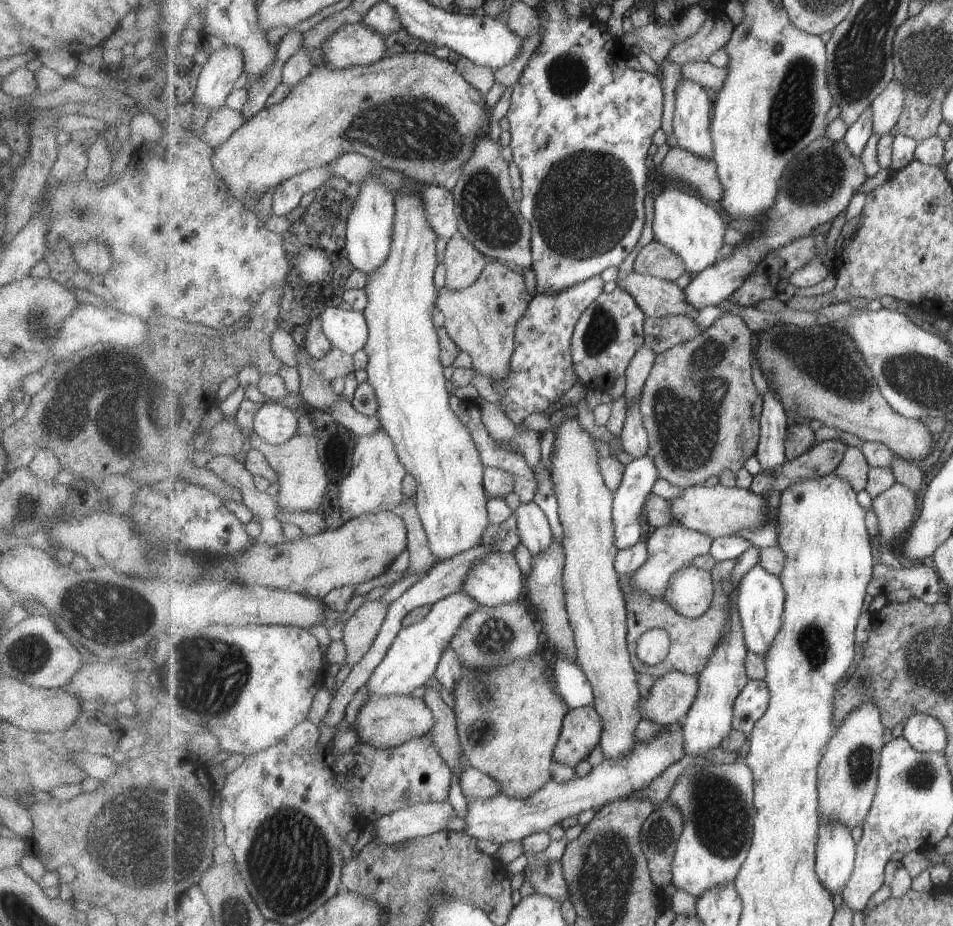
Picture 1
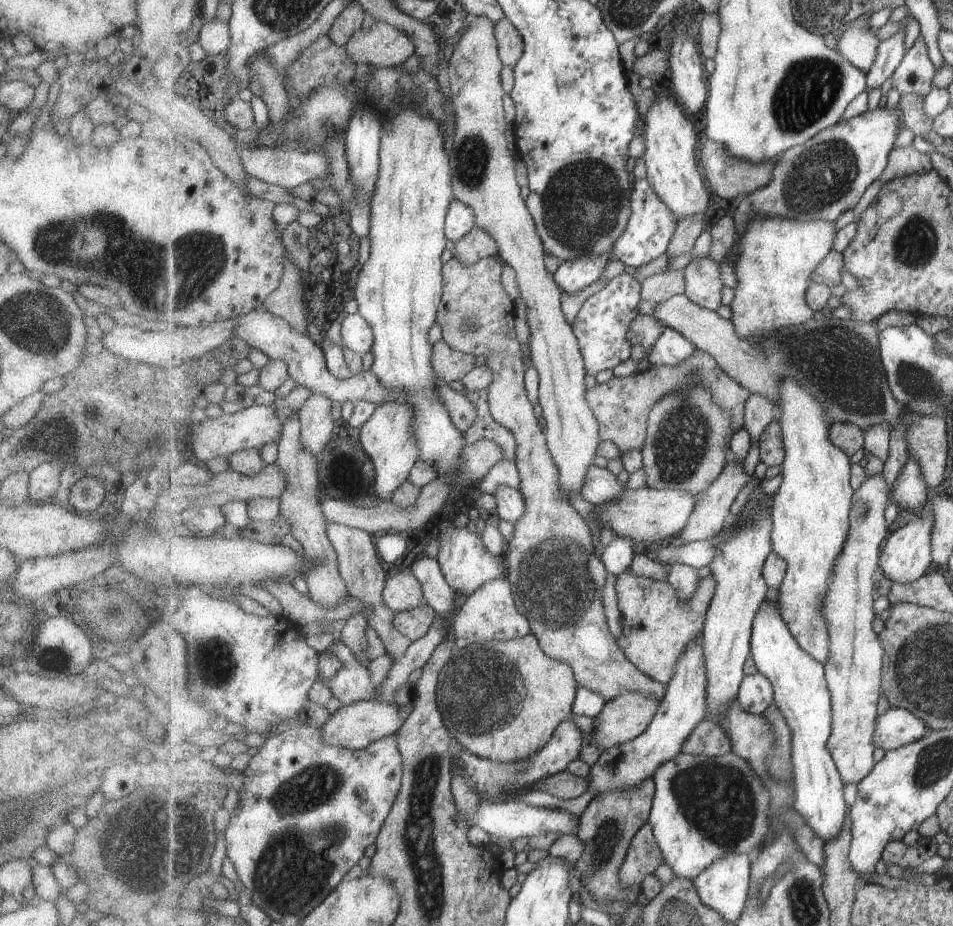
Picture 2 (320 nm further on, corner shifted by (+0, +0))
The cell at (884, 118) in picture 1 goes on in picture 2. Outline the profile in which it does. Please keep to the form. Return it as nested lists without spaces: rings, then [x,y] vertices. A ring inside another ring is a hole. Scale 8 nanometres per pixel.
[[[921,32],[893,74],[891,85],[903,96],[916,94],[925,98],[935,87],[935,69],[929,47]]]

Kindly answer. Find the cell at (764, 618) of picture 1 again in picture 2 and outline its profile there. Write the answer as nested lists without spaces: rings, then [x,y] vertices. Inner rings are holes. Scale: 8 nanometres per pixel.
[[[765,600],[760,606],[752,633],[752,657],[758,666],[758,672],[767,675],[774,686],[774,702],[786,723],[792,730],[792,770],[794,771],[793,808],[801,813],[813,830],[826,842],[837,838],[844,827],[849,806],[845,802],[845,785],[842,774],[834,761],[828,742],[832,735],[832,694],[826,679],[826,666],[811,656],[798,643],[790,631],[785,619],[779,612],[779,604]]]

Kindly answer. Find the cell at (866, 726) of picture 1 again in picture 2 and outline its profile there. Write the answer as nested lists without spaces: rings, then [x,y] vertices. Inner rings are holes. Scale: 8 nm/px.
[[[883,472],[868,476],[861,488],[855,491],[850,533],[835,563],[824,600],[823,612],[830,631],[830,653],[824,665],[832,694],[833,713],[828,746],[846,784],[858,785],[876,765],[874,734],[880,715],[878,702],[883,694],[882,670],[885,668],[886,647],[874,627],[873,592],[877,570],[881,567],[881,546],[890,534],[885,510],[892,502],[891,494],[892,488]]]

